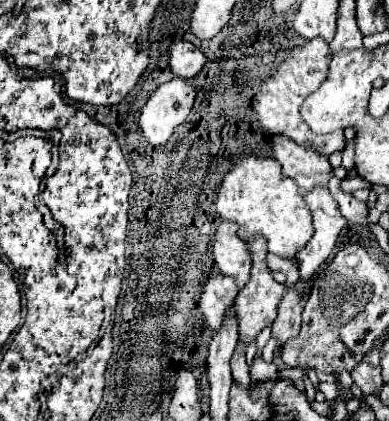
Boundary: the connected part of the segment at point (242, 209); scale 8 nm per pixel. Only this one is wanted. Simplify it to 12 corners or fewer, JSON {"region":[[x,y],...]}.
{"region":[[243,158],[215,200],[243,240],[295,258],[313,236],[297,184],[273,158]]}

